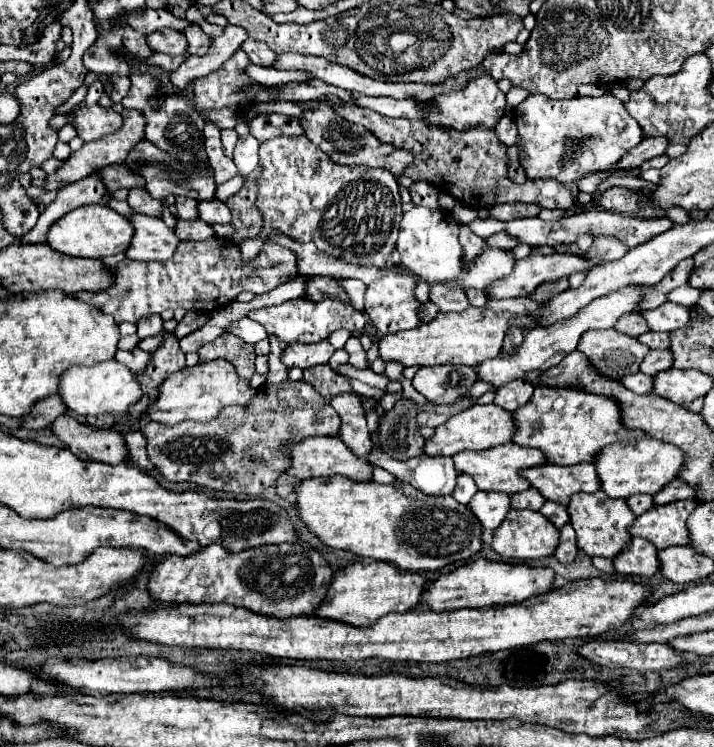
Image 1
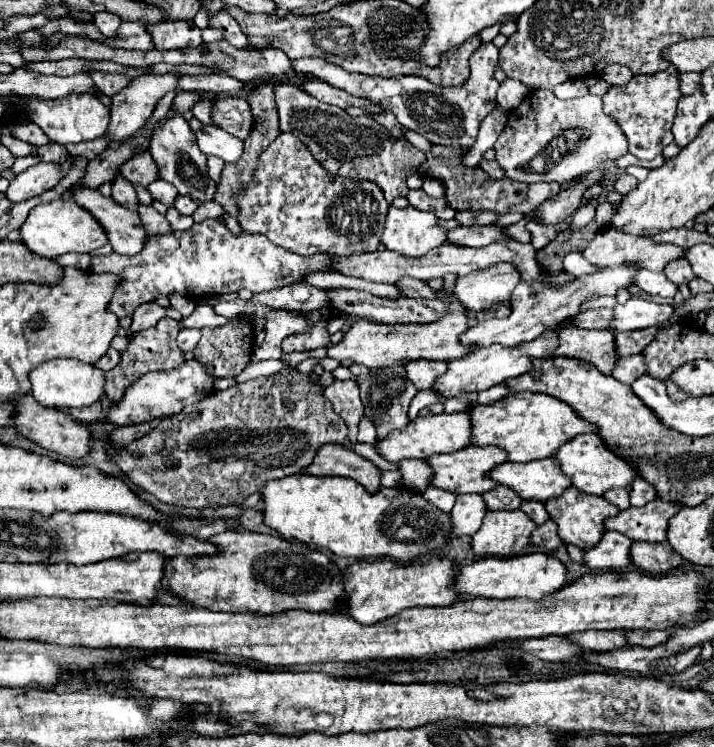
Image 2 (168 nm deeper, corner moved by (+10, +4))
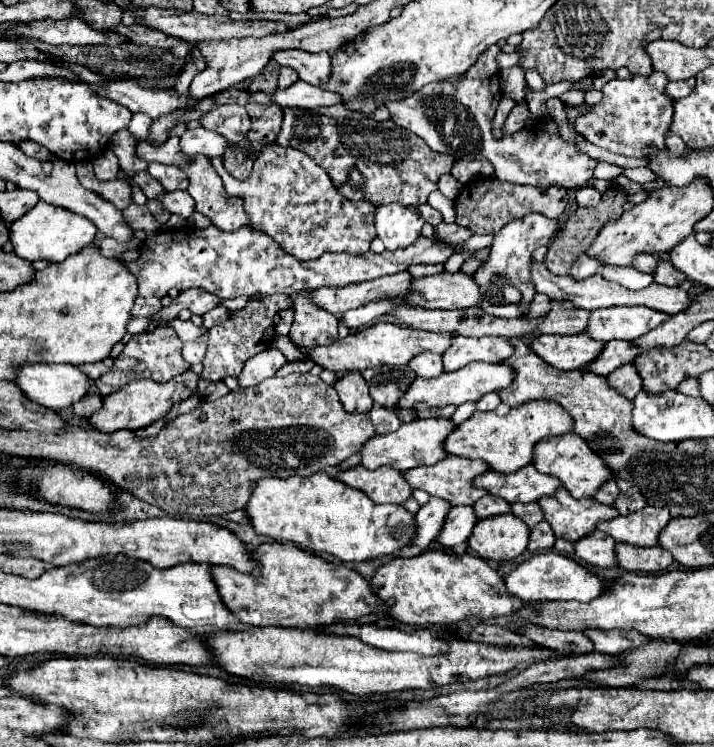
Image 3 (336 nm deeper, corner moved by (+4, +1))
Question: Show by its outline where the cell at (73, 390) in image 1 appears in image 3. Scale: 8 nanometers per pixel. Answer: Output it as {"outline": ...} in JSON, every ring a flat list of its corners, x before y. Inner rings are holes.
{"outline":[[49,362,19,366,15,384,19,386,19,390,31,402,35,402,39,406,45,406,45,408,51,408,51,410,61,410,61,408,67,408,67,406,75,404,91,388,89,378,77,366,71,366,71,364,49,364]]}

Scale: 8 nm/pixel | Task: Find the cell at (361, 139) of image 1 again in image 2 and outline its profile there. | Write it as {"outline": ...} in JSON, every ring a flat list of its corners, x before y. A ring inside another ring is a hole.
{"outline":[[289,83,275,85,275,103,279,109,281,131,291,131,301,139,313,157,329,171,341,177,361,179,371,171,371,181,375,181,383,193,387,203,393,203,395,197,405,197,409,187,405,183,407,175,415,173,419,165,425,161,425,153,413,147,409,141,393,139,379,123,373,119,351,117,345,109,325,105,311,97,309,93,293,87]]}

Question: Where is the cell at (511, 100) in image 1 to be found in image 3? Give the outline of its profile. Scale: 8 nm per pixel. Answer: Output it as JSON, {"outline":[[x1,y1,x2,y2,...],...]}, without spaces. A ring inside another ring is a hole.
{"outline":[[517,64,501,72,501,90,505,96,513,98,515,102,525,100,525,76,523,74,525,74,523,68,519,68]]}

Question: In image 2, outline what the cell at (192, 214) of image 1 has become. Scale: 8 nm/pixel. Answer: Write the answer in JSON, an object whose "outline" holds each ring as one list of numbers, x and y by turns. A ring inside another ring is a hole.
{"outline":[[161,179,153,181,147,189,149,189,149,193,151,193,153,199,161,201,161,203,167,205,167,207,173,207,173,205,175,205,175,199,177,199,177,195,179,195,177,189,173,189,173,185,169,185,167,181,161,181]]}

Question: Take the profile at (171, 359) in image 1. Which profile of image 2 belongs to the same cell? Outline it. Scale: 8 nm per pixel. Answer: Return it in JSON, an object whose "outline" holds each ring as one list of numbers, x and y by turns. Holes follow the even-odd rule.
{"outline":[[163,317,155,327,145,329,141,333,135,333,135,337,133,337,131,345,127,347,127,351,121,353,121,363,115,369,111,369,111,371,105,373,105,377,107,377,105,395,107,395,107,399,113,405,117,405,121,401,123,393,127,391,127,387,131,387,145,373,149,373,149,371,161,371,161,369,173,369,179,363,183,363,183,353,181,353,181,349,175,343,175,337,177,337,179,329,181,327,179,327,179,323,175,319]]}

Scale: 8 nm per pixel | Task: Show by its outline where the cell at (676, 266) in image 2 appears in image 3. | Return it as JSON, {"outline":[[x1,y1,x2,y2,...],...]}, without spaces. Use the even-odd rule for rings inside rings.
{"outline":[[659,262,655,272,653,272,653,282,665,284,665,286,679,286,683,282,683,274,671,264,671,262]]}

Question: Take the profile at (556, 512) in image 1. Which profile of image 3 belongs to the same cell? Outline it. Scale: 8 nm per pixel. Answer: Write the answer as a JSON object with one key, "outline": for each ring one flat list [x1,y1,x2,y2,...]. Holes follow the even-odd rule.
{"outline":[[529,502,529,504,511,504,511,514,521,518,527,526,535,526,537,522,543,520,543,512,539,508,537,502]]}

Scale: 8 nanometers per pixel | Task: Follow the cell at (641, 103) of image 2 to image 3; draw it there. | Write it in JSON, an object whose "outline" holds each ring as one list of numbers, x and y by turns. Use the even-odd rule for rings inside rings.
{"outline":[[661,72,607,82,601,90,603,100,583,116,577,116,575,130,587,142,623,156,643,158,651,154,651,148,665,148,665,132,673,120,673,100,663,92,667,82,667,76]]}

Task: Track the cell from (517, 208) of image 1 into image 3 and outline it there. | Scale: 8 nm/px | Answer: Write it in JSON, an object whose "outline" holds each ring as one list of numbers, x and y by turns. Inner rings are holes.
{"outline":[[441,222,441,224,435,226,435,238,443,240,445,244,461,244,469,236,471,236,471,230,459,228,457,224,445,224,445,222]]}

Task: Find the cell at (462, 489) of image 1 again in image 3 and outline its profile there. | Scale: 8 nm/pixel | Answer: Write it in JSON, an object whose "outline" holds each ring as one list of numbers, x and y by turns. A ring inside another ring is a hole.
{"outline":[[431,498,429,504,421,506,419,512,415,514,415,524,417,524,417,532,415,532,415,540,411,540,413,546,419,546,421,550,427,550,433,540,439,534,439,528,443,526,443,520,449,512,449,504,441,498]]}

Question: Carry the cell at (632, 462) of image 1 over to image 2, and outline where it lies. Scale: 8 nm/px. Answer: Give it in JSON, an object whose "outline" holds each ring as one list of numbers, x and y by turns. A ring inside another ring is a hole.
{"outline":[[597,433,579,435,579,437,571,439,555,453,555,457,561,463,563,473,573,479,573,485,589,495,603,495,609,489,627,487,637,479,637,471,633,469,633,465,629,465,629,461,617,457,611,449,607,449,607,445,601,441,601,437,597,437]]}

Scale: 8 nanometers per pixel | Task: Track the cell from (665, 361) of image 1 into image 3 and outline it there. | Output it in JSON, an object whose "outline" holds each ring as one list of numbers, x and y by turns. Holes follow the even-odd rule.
{"outline":[[623,364,619,370,611,372,611,376,607,376,607,382,611,384,611,388,615,388,615,392,625,396,627,400,635,400,641,390,641,378,637,376,633,364]]}

